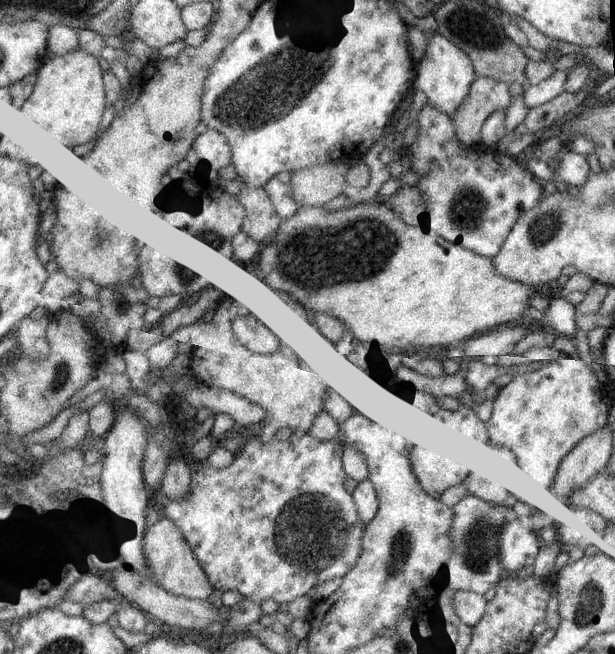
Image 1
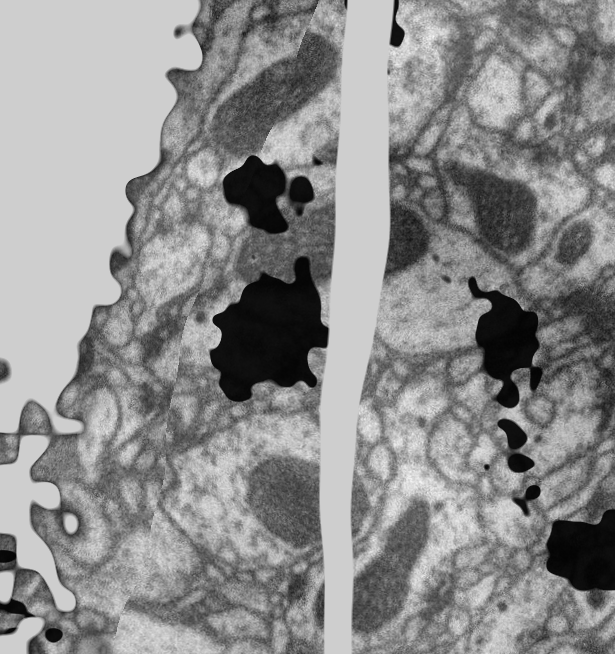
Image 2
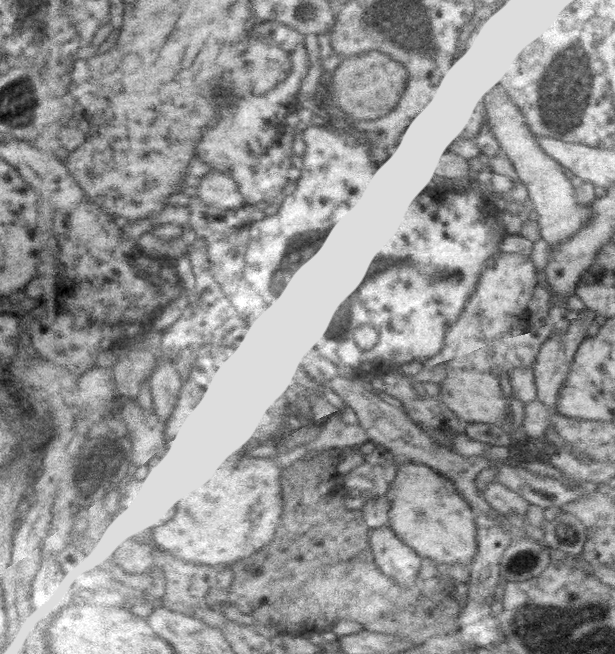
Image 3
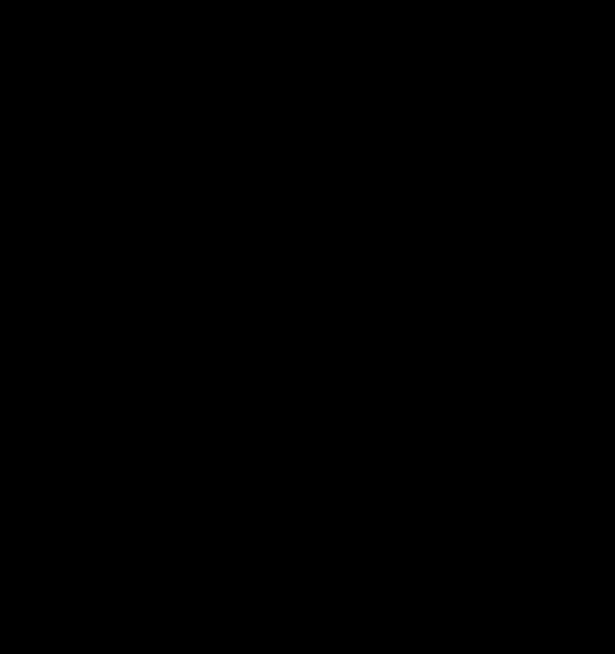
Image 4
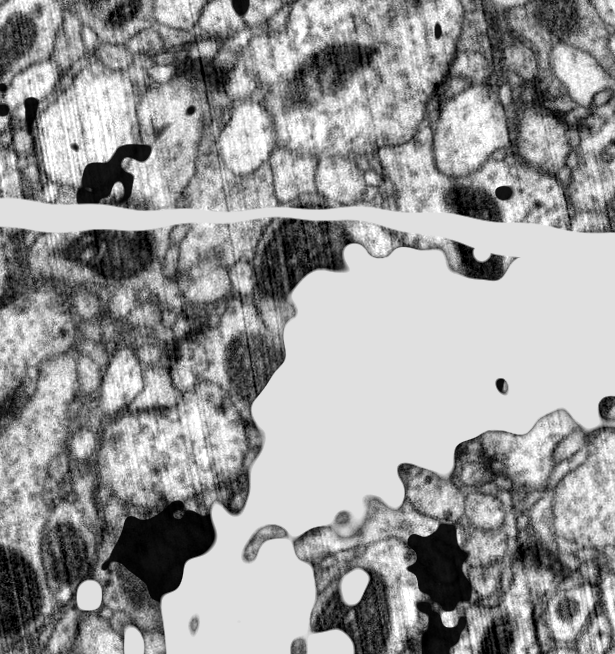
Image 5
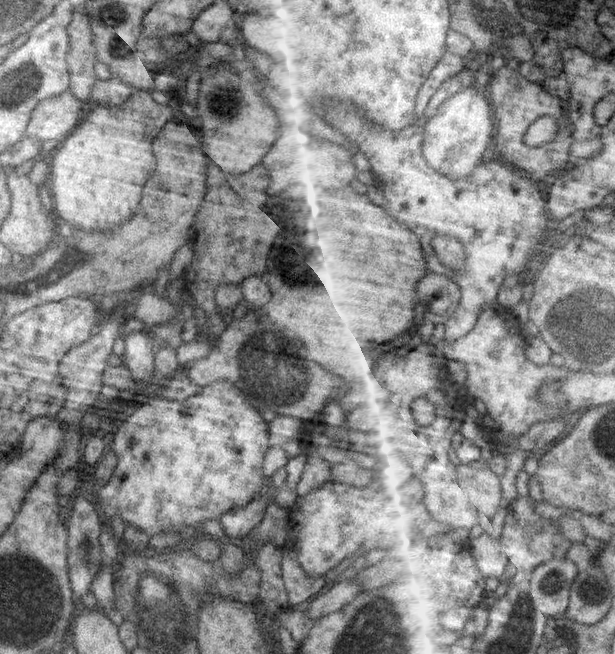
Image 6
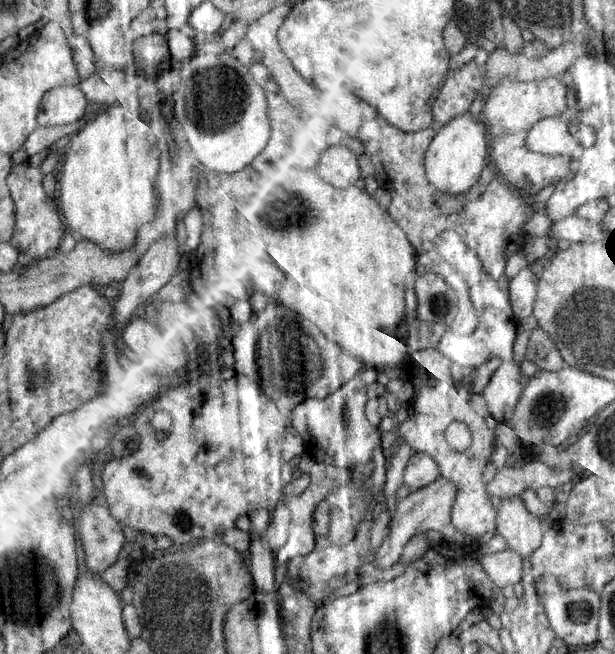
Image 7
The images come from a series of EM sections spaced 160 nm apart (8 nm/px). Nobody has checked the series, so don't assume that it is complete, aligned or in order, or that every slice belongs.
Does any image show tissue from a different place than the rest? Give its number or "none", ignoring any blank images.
3

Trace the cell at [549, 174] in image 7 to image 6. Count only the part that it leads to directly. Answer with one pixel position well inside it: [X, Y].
[518, 102]

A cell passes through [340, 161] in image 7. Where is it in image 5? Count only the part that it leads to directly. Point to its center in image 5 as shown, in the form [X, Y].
[338, 178]

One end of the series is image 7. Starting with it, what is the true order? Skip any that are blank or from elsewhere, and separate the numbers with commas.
7, 6, 5, 2, 1

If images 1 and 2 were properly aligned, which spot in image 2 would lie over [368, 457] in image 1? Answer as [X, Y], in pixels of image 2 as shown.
[376, 430]

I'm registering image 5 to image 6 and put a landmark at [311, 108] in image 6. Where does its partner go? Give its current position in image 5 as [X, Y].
[325, 119]

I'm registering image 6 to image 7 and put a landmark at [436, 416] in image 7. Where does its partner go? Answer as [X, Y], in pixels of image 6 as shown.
[406, 391]

